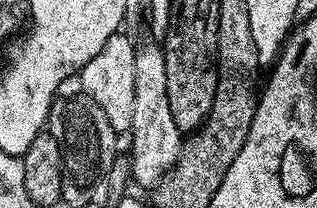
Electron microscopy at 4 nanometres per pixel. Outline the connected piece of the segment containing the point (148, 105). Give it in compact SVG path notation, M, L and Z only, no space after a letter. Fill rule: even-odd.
M158 43L147 44L135 53L137 78L133 90L133 126L131 139L131 180L141 187L154 190L174 168L181 151L181 133L169 110L169 90L165 86L165 58ZM180 139L180 140L179 140Z

